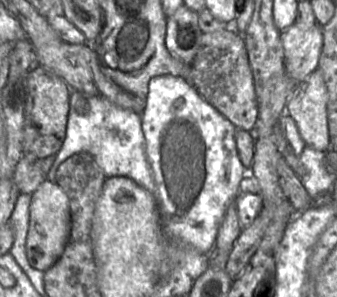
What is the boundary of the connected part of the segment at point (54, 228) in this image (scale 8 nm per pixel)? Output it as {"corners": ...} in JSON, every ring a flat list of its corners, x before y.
{"corners":[[46,178,31,196,26,237,26,256,29,264,44,272,51,268,64,252,70,232,71,212,68,196,56,182]]}

